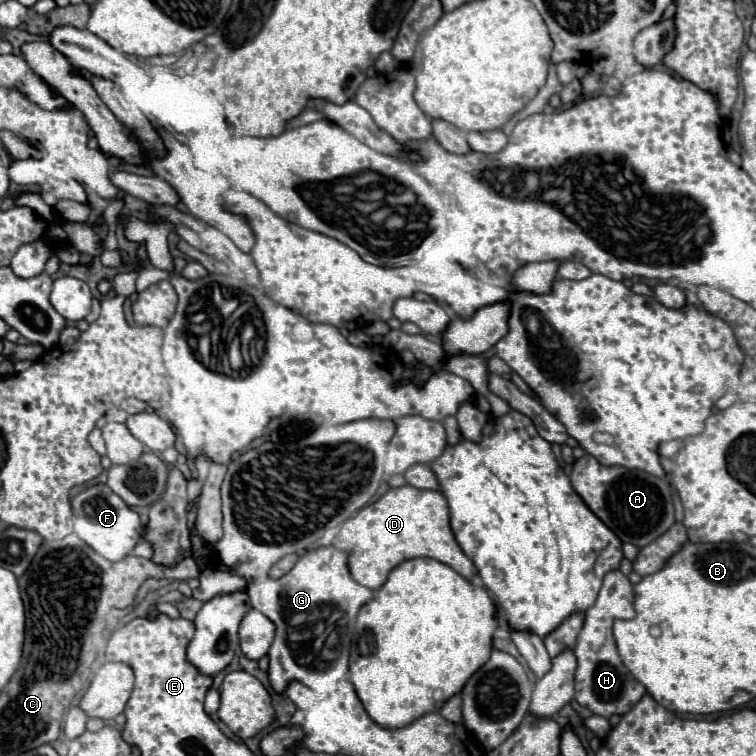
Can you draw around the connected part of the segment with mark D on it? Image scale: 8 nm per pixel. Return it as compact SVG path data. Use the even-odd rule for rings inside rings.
M409 485L389 489L379 501L347 519L341 525L335 543L349 551L349 571L353 579L373 591L383 587L387 575L399 563L417 557L441 561L465 579L473 579L477 575L473 561L455 541L455 535L449 527L449 505L439 491L419 491Z

